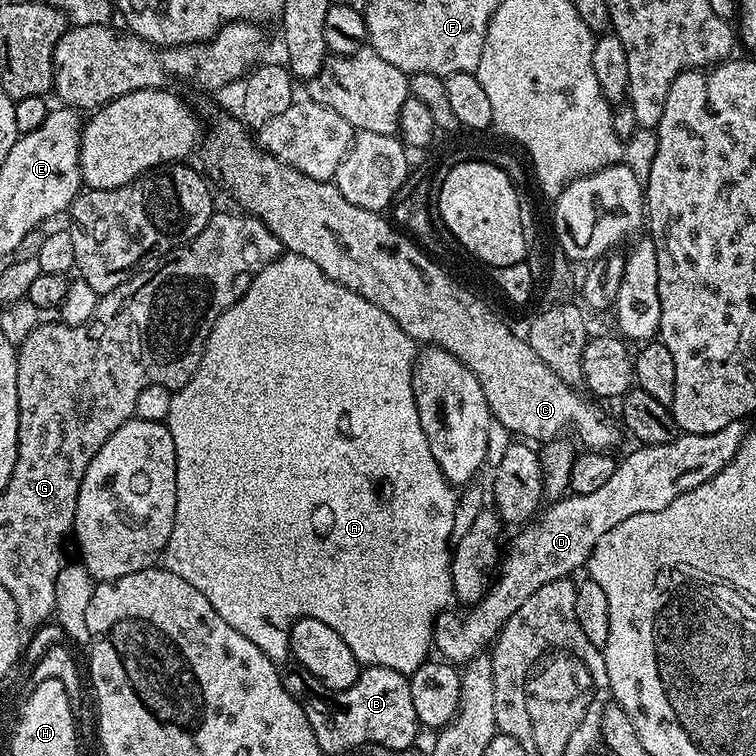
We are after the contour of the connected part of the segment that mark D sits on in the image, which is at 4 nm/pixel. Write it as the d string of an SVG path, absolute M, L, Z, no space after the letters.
M735 420L730 422L730 426L714 434L694 434L693 436L681 434L674 442L636 446L636 449L625 460L621 459L617 463L614 474L610 474L609 480L600 489L581 496L568 494L552 502L549 508L547 505L531 523L517 531L520 533L513 538L509 548L507 545L502 556L502 563L498 568L498 575L493 579L486 595L475 606L460 610L464 612L445 610L436 617L432 630L432 643L435 651L440 651L439 655L445 661L456 666L463 666L475 656L481 655L499 637L504 623L512 617L514 610L518 610L518 606L522 606L522 602L526 602L526 598L530 598L530 594L546 586L546 582L571 577L573 575L571 572L575 568L583 569L588 563L589 556L595 550L596 543L610 530L614 530L614 526L626 522L626 518L634 518L634 514L662 510L670 506L674 498L702 486L707 480L713 480L738 454L746 435L744 426L746 426L744 420Z

